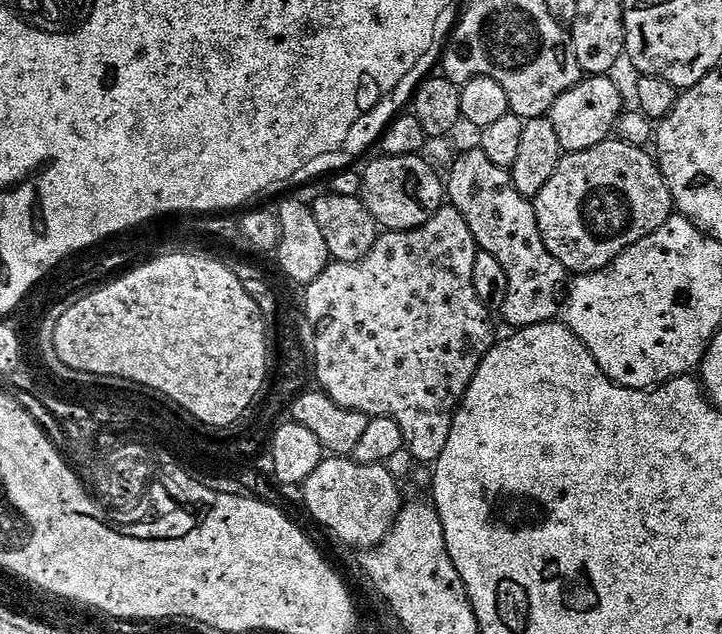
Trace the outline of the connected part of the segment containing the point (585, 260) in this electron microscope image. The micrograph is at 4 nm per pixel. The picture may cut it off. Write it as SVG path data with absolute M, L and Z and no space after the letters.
M619 138L603 140L598 146L561 155L554 178L535 201L536 221L542 242L558 262L572 274L597 272L608 267L634 242L642 242L674 215L672 195L651 151Z

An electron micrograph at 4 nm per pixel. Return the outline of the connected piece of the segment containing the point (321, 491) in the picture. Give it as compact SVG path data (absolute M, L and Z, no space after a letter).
M329 455L302 485L309 514L320 524L333 520L345 528L340 536L342 543L353 544L359 550L375 548L388 537L402 507L400 488L388 470L383 464L357 464L346 456Z

